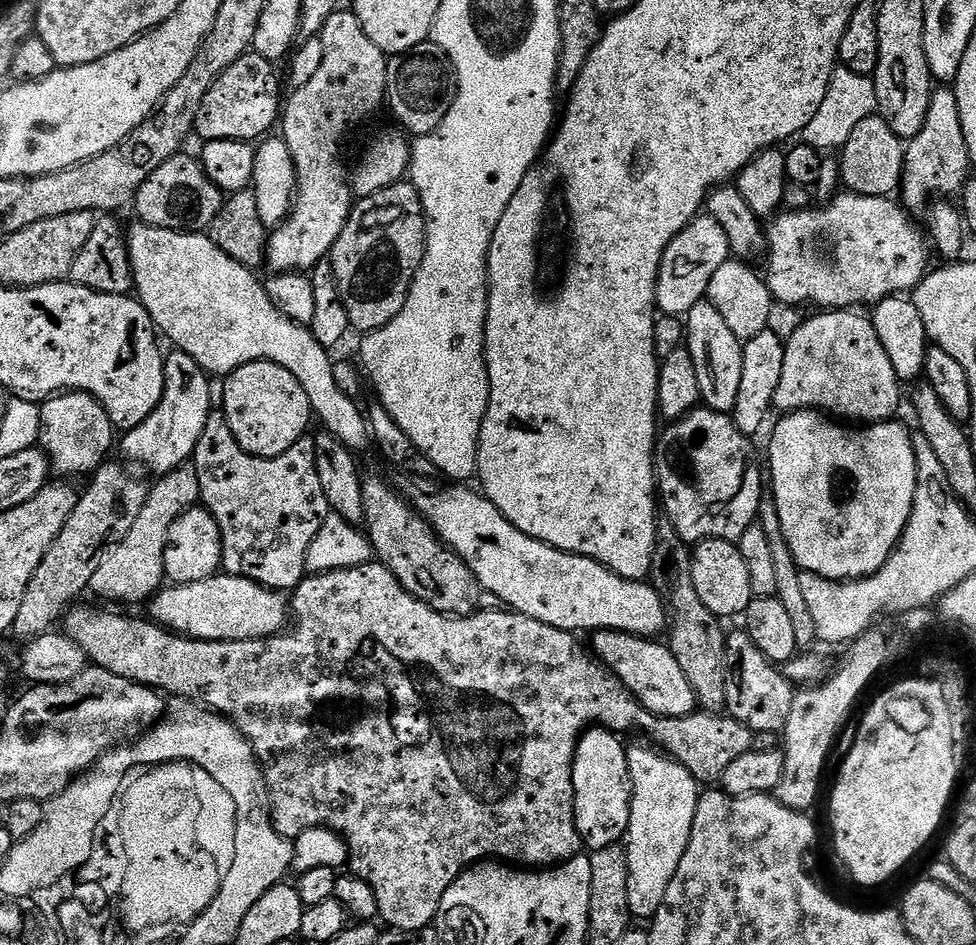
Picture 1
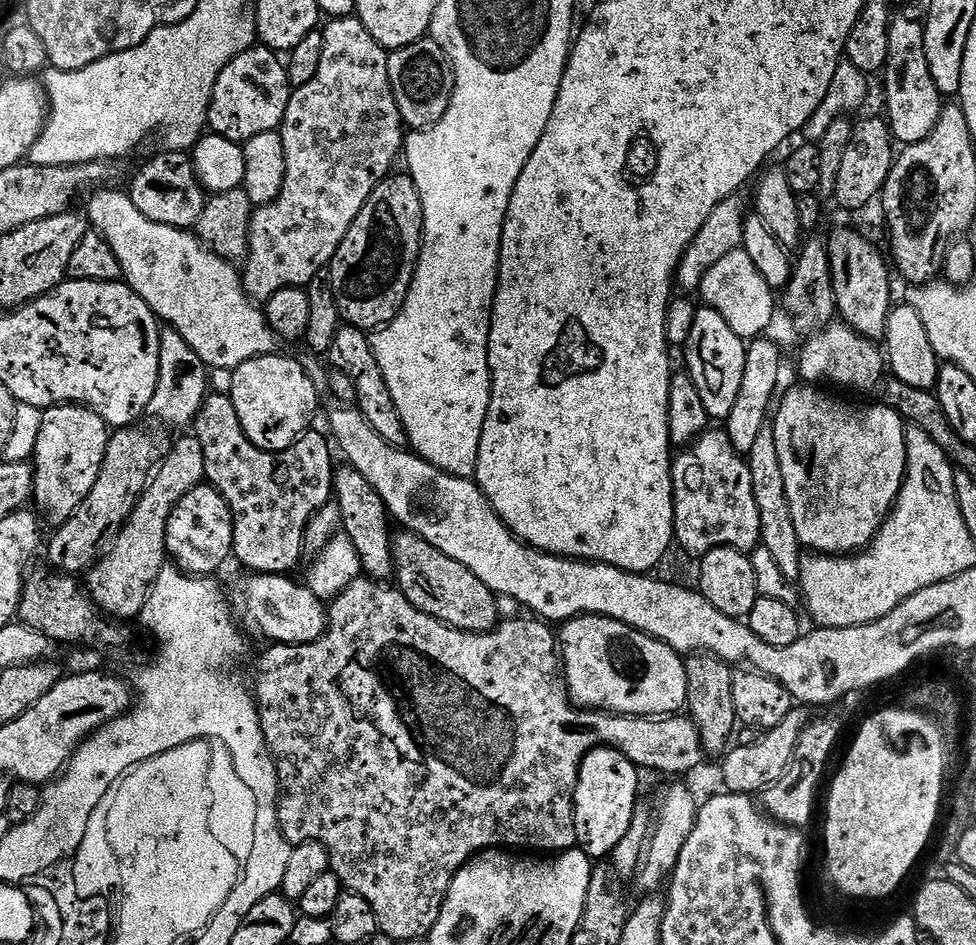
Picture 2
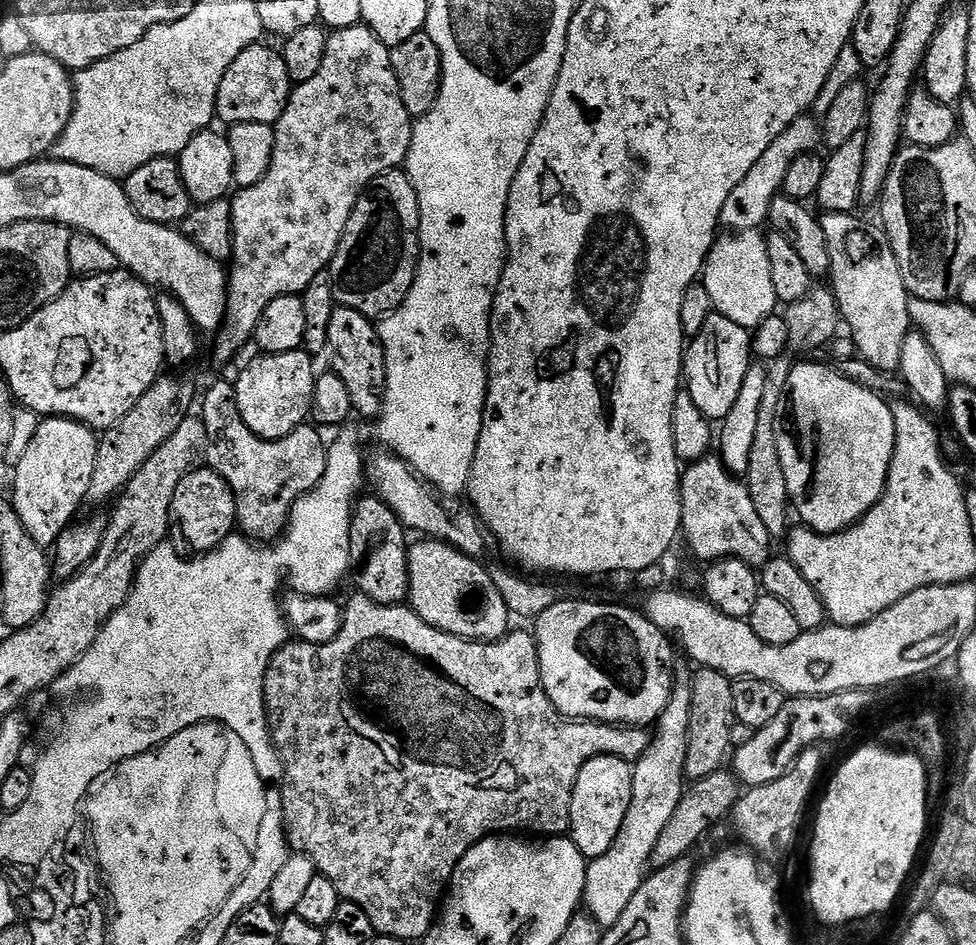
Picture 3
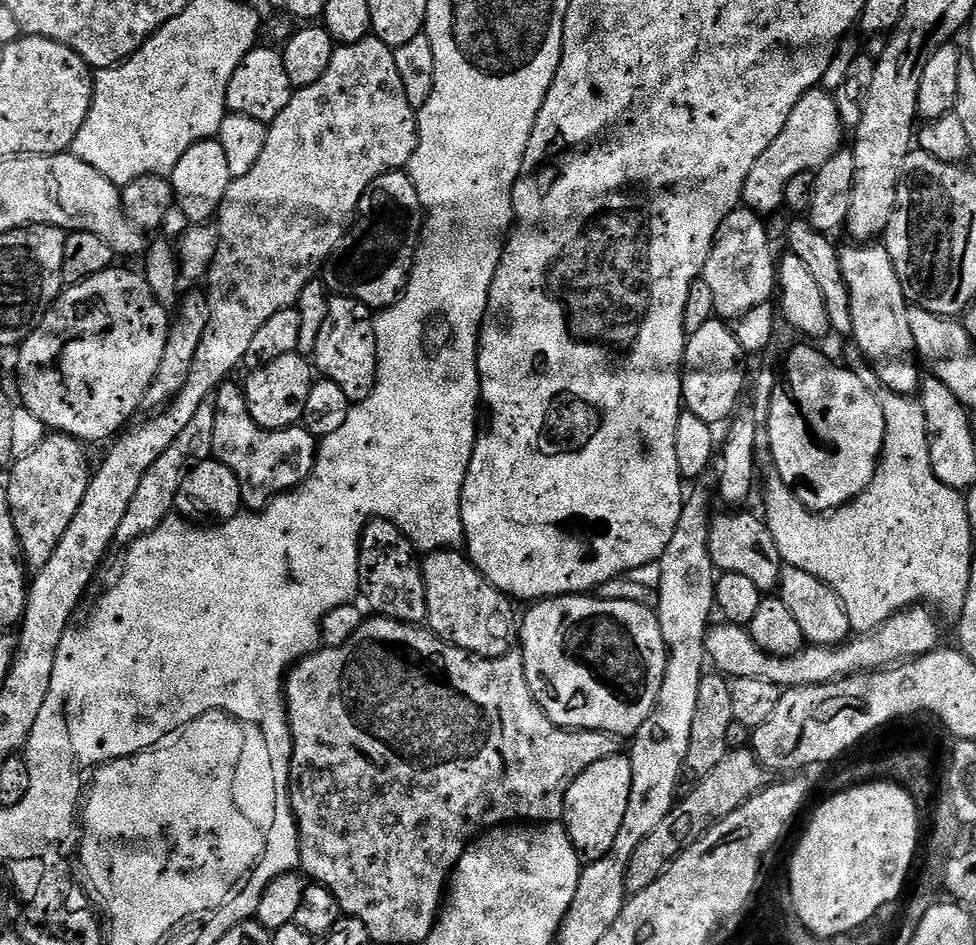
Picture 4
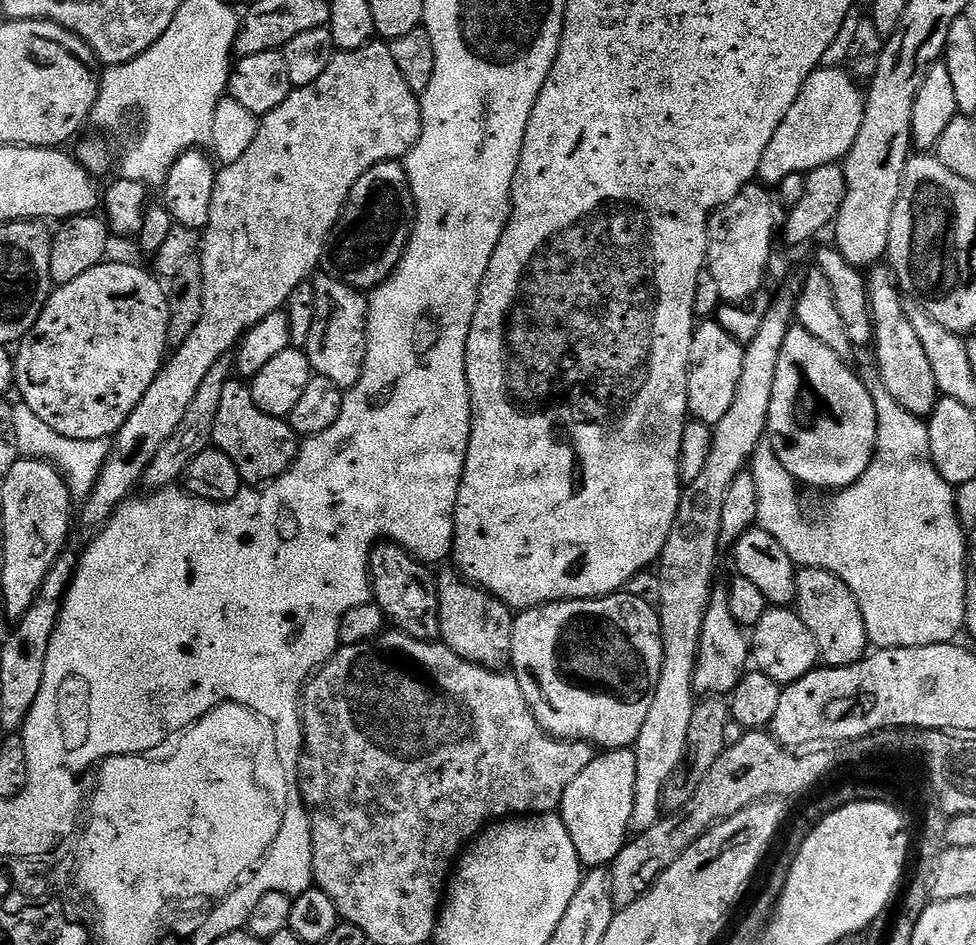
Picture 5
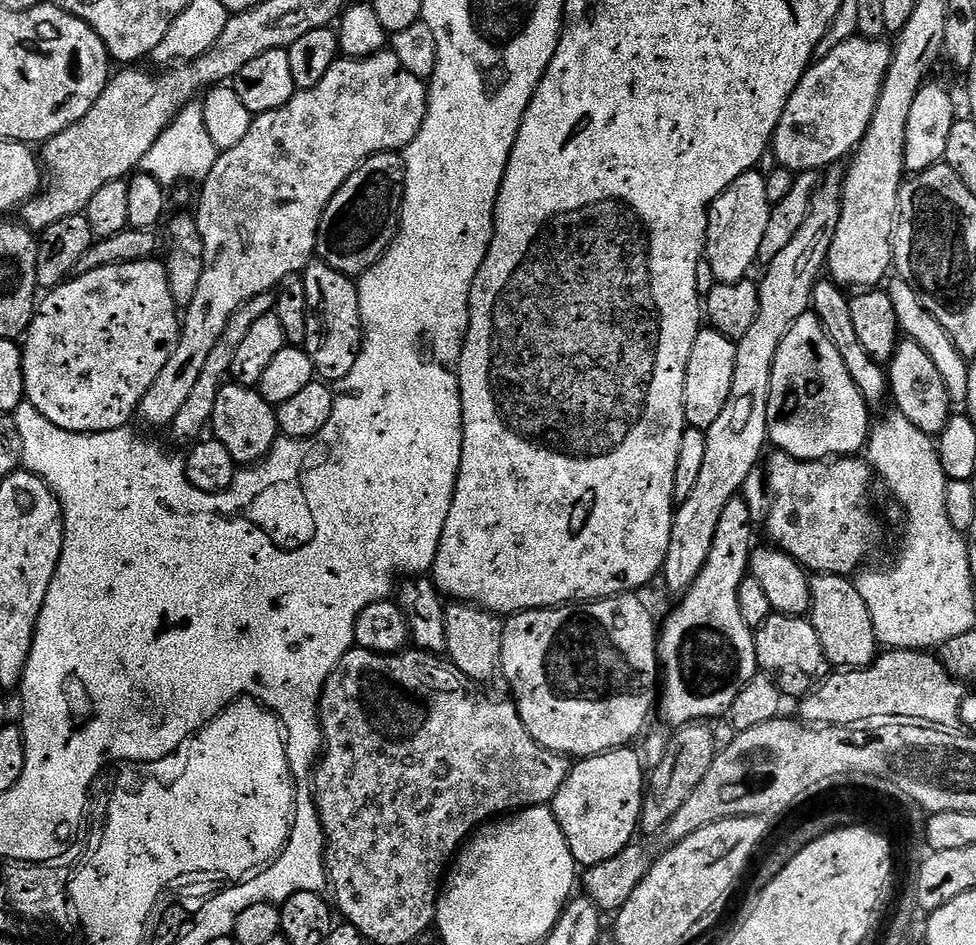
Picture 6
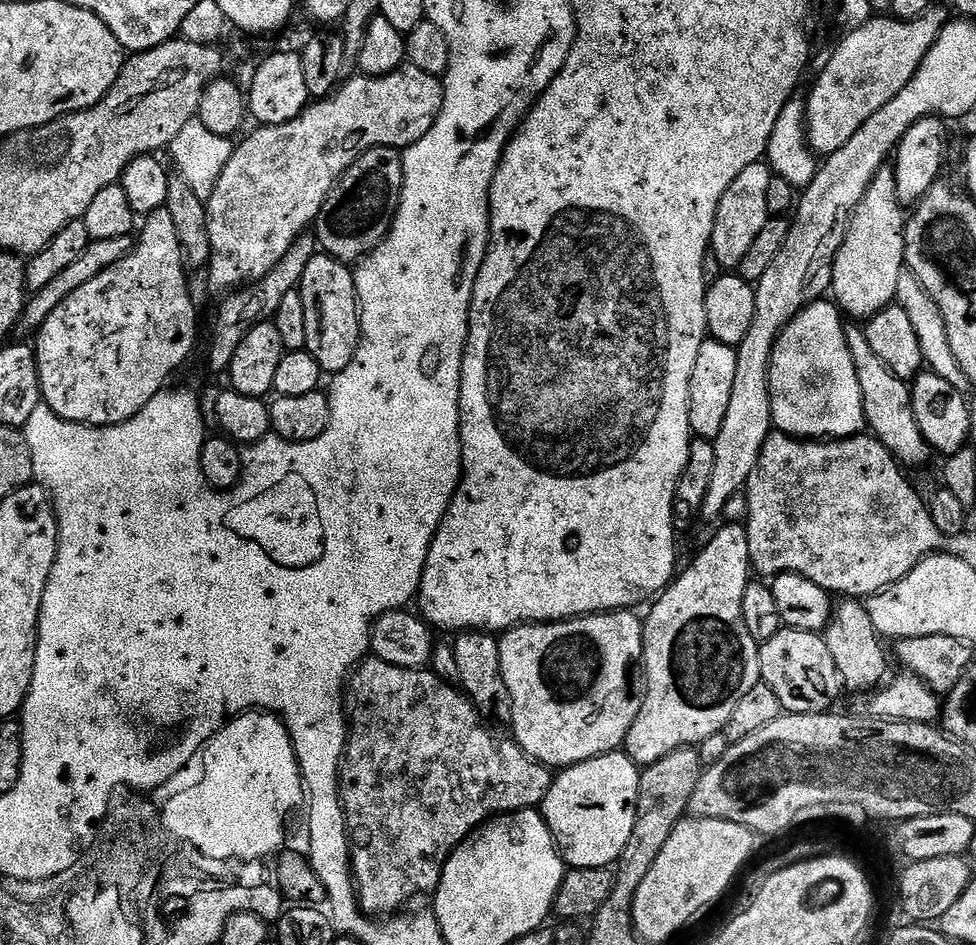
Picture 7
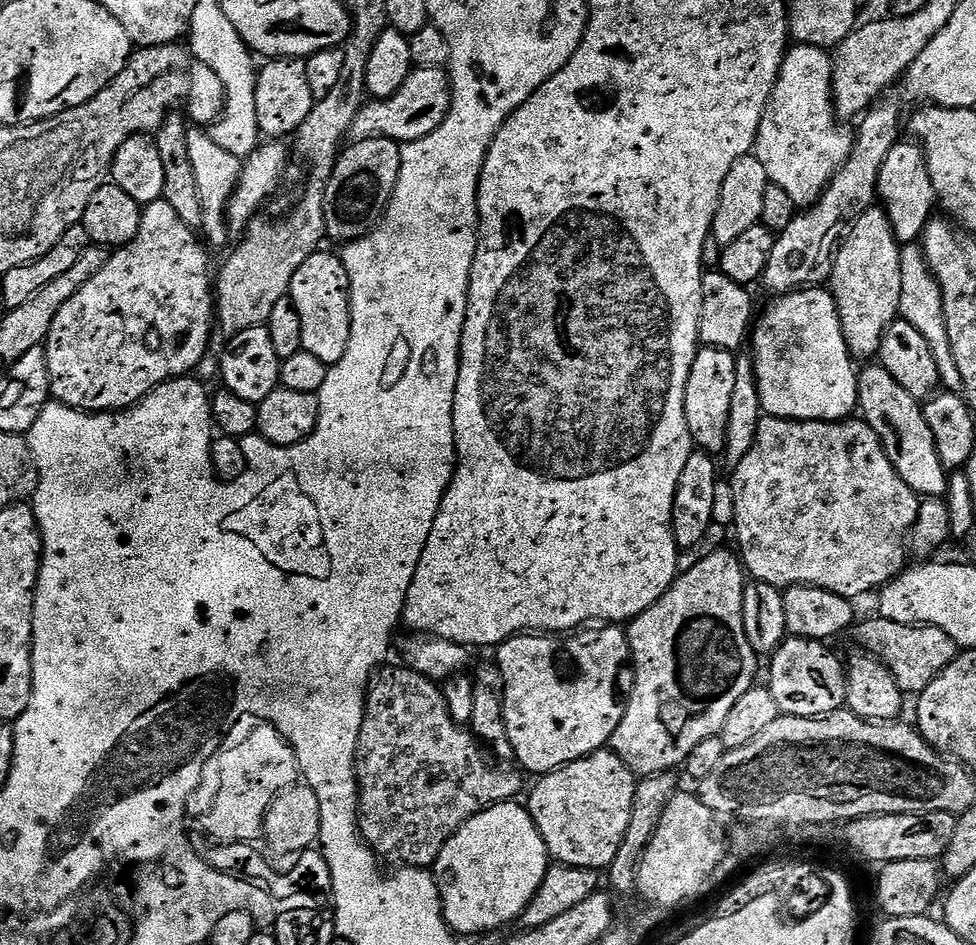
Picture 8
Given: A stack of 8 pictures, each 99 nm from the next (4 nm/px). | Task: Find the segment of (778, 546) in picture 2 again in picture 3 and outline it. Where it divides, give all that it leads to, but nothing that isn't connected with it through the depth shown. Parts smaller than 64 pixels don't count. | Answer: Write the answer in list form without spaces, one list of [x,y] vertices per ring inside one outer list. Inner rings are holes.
[[[785,354],[767,361],[766,391],[762,397],[762,407],[758,409],[758,427],[754,433],[754,443],[750,450],[750,466],[742,478],[750,490],[750,498],[754,501],[754,510],[758,510],[758,518],[762,518],[762,526],[772,535],[773,541],[780,542],[790,531],[790,501],[786,490],[786,474],[782,470],[782,458],[778,458],[778,430],[776,419],[784,401],[784,387],[790,378],[793,357]]]

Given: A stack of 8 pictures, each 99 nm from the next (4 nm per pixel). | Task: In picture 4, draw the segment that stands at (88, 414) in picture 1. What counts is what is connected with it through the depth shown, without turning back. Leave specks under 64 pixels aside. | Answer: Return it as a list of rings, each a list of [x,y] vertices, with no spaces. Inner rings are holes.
[[[48,434],[37,448],[23,453],[7,473],[10,514],[14,518],[24,563],[29,569],[38,570],[50,562],[54,550],[58,550],[58,542],[62,542],[62,534],[66,534],[74,514],[78,514],[82,498],[86,498],[90,468],[88,472],[84,448],[85,445],[72,436]]]

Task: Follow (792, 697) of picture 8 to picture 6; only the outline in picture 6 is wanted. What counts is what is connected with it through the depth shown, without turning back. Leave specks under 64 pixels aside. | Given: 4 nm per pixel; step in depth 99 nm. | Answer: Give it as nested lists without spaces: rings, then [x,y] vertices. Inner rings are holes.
[[[774,614],[761,628],[755,629],[754,635],[757,669],[774,677],[785,697],[803,698],[829,675],[830,662],[824,657],[818,630],[814,630],[811,619]]]

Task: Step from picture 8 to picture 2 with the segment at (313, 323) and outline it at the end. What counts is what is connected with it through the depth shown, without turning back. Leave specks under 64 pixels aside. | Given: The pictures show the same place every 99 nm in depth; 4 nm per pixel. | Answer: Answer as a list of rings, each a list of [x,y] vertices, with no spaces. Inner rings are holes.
[[[342,326],[338,334],[334,334],[334,346],[326,354],[327,359],[332,359],[331,367],[335,371],[346,374],[350,382],[354,382],[356,391],[355,407],[360,409],[362,418],[374,426],[377,434],[382,434],[386,442],[390,442],[396,448],[407,449],[409,447],[406,426],[402,422],[402,414],[398,414],[394,398],[388,389],[386,378],[382,374],[382,366],[378,366],[378,358],[372,349],[372,341],[369,333],[362,328]]]

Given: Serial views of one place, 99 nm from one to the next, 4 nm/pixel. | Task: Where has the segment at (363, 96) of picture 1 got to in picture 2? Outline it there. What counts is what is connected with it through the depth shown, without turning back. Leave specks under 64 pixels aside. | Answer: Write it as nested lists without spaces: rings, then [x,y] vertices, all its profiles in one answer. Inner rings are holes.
[[[355,15],[337,16],[329,19],[323,25],[322,31],[324,41],[322,42],[322,62],[318,62],[318,74],[314,74],[314,78],[310,78],[310,82],[306,82],[306,86],[293,91],[290,102],[286,106],[284,121],[278,129],[282,138],[282,146],[286,150],[286,178],[282,182],[282,190],[278,194],[278,198],[274,198],[274,202],[261,204],[252,213],[250,250],[248,251],[248,260],[242,266],[242,279],[244,288],[256,302],[270,299],[274,294],[278,294],[278,290],[304,288],[319,272],[325,271],[331,265],[338,246],[342,246],[342,238],[346,238],[350,226],[354,226],[354,218],[358,218],[362,206],[366,206],[373,190],[385,178],[393,175],[395,168],[392,167],[395,166],[396,159],[398,161],[401,159],[404,150],[406,125],[398,110],[398,102],[394,102],[394,90],[390,86],[390,70],[388,69],[388,52],[386,49],[378,42],[374,42],[370,30],[366,30],[366,26],[362,26],[362,22]]]

